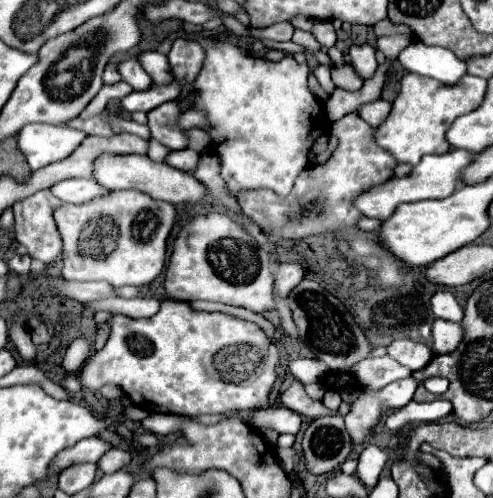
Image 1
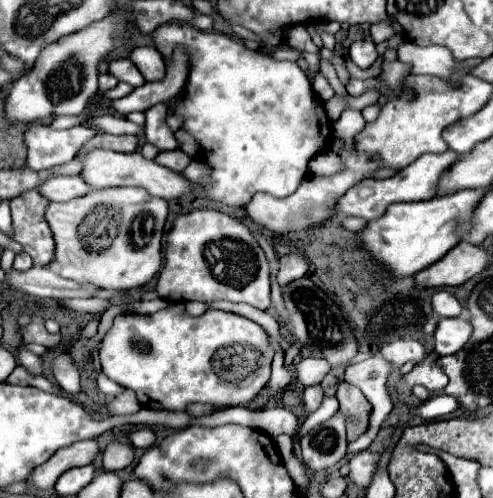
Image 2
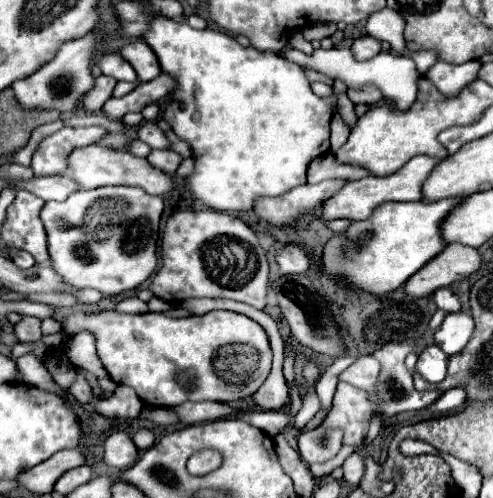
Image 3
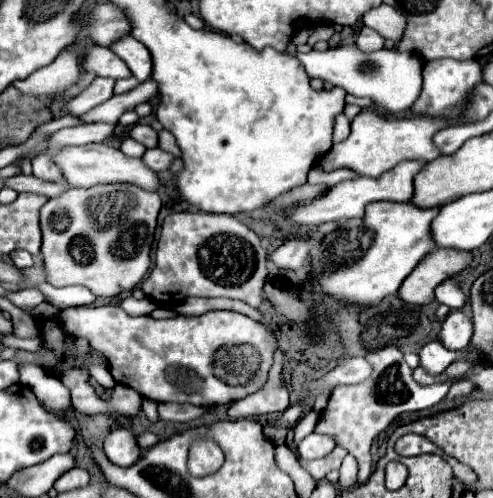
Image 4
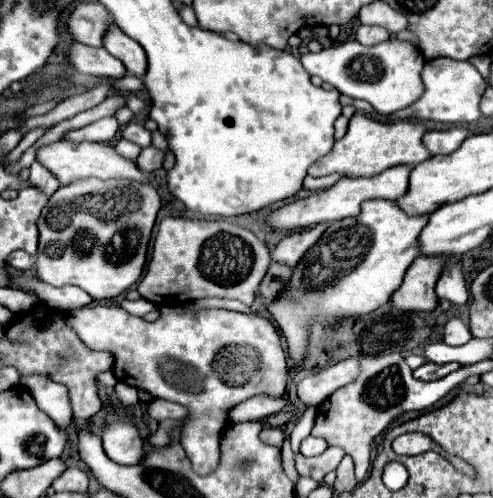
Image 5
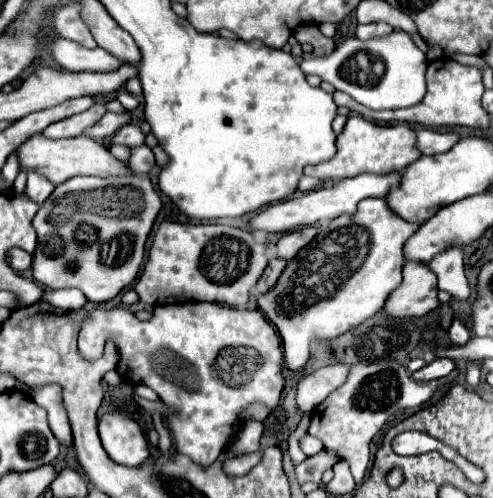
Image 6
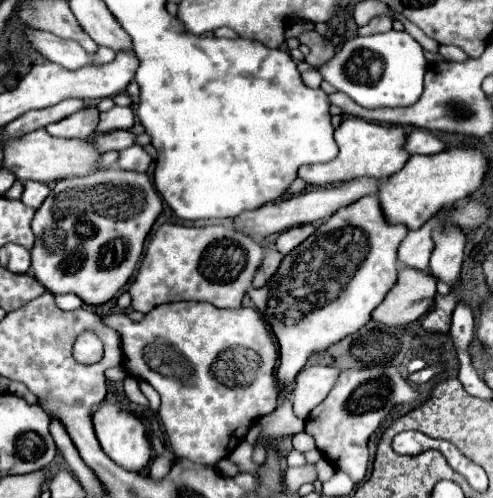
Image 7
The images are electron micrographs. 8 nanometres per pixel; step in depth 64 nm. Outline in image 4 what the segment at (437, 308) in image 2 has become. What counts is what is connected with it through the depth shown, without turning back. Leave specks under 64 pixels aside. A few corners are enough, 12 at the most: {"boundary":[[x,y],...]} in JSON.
{"boundary":[[456,276],[436,288],[440,304],[458,310],[466,304]]}

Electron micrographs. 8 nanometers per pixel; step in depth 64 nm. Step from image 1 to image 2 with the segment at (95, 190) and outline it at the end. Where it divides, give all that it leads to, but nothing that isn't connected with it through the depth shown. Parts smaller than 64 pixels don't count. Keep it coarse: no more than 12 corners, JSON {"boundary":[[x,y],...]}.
{"boundary":[[50,176],[36,190],[52,202],[90,192],[80,176]]}

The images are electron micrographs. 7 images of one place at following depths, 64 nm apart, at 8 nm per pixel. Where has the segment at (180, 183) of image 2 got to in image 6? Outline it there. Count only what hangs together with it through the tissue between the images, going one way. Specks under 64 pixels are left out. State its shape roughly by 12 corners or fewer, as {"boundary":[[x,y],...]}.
{"boundary":[[34,134],[16,150],[20,170],[52,184],[130,174],[88,136]]}

